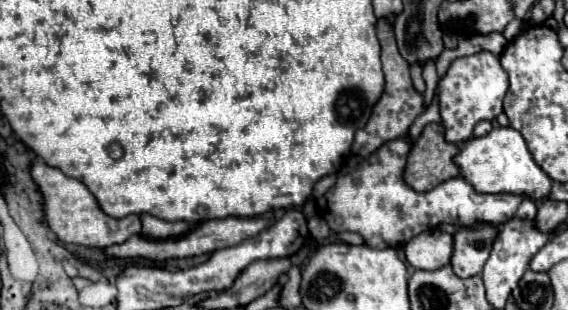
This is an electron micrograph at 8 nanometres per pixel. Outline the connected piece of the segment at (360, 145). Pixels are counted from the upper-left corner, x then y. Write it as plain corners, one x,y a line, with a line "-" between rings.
378,19
378,41
380,41
380,57
382,57
382,67
384,67
384,75
386,75
386,89
382,93
382,97
378,99
378,103
372,107
372,115
368,119
368,123
356,131
354,137
354,145
352,151
360,157
368,157
370,153
374,153
378,147
382,147
384,143
392,141
392,139
400,139
408,133
408,127
414,123
414,119
424,113
424,97
422,93
418,93
412,85
410,79
410,69
406,59
400,55
398,47
396,47
396,39
394,39
394,27
392,23
388,23
388,19

